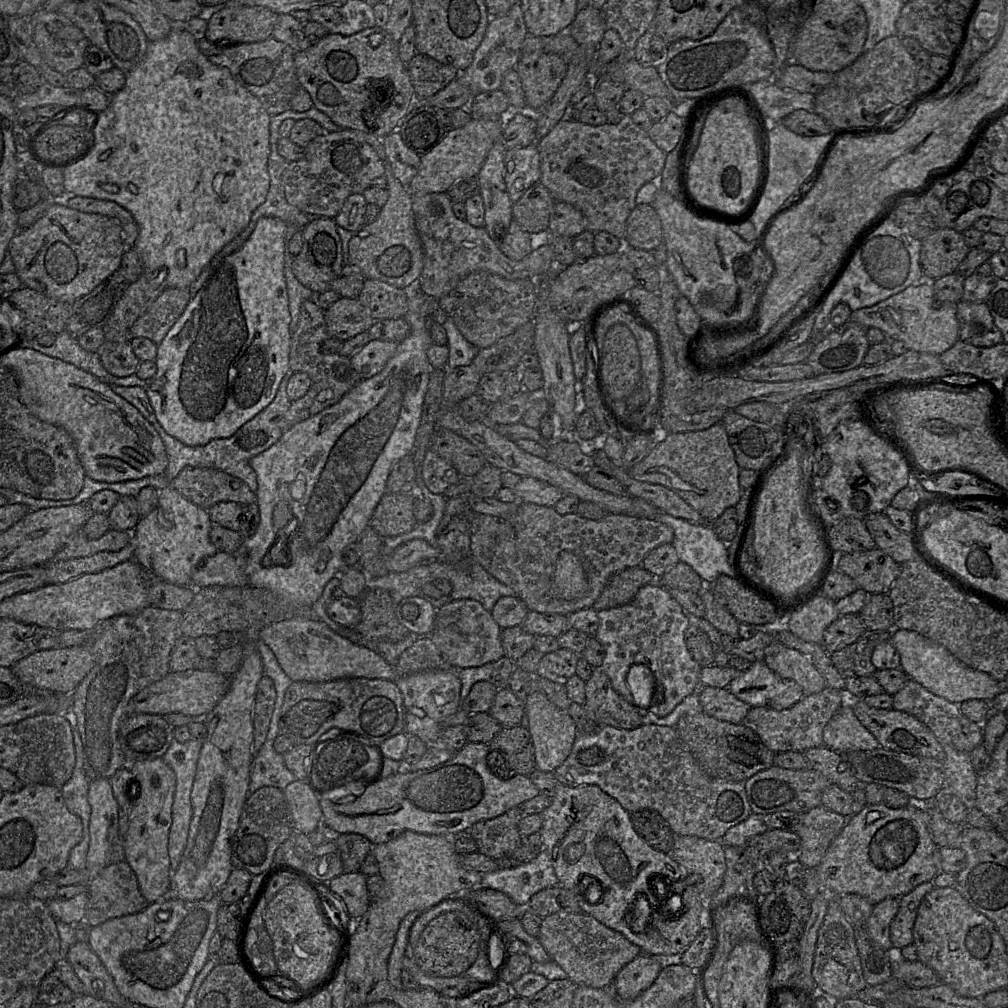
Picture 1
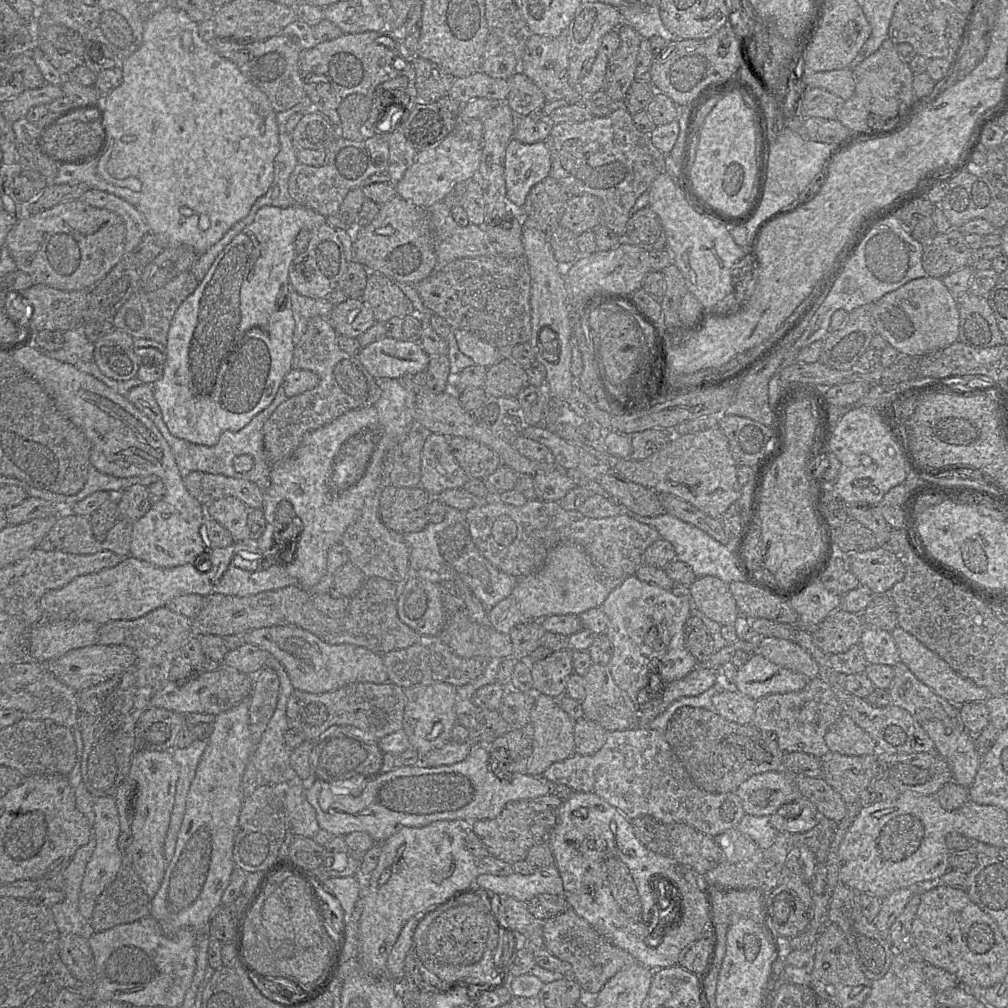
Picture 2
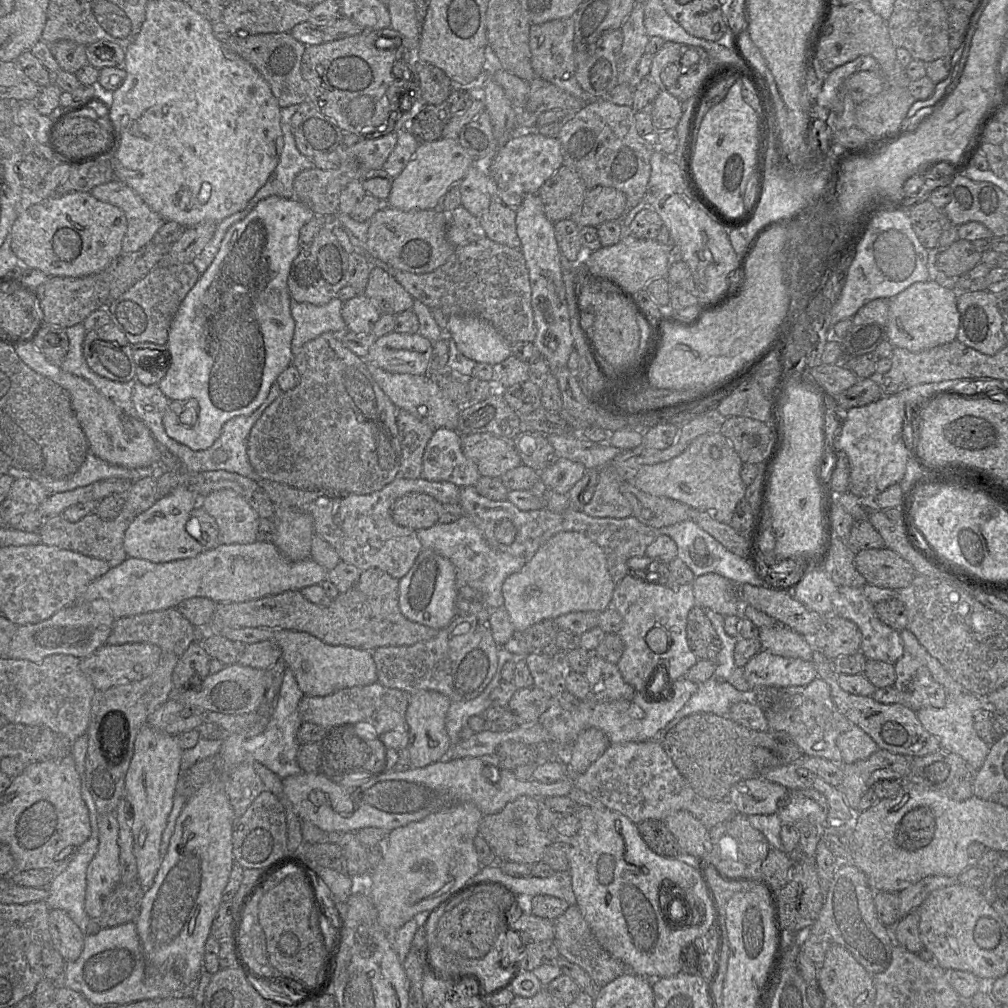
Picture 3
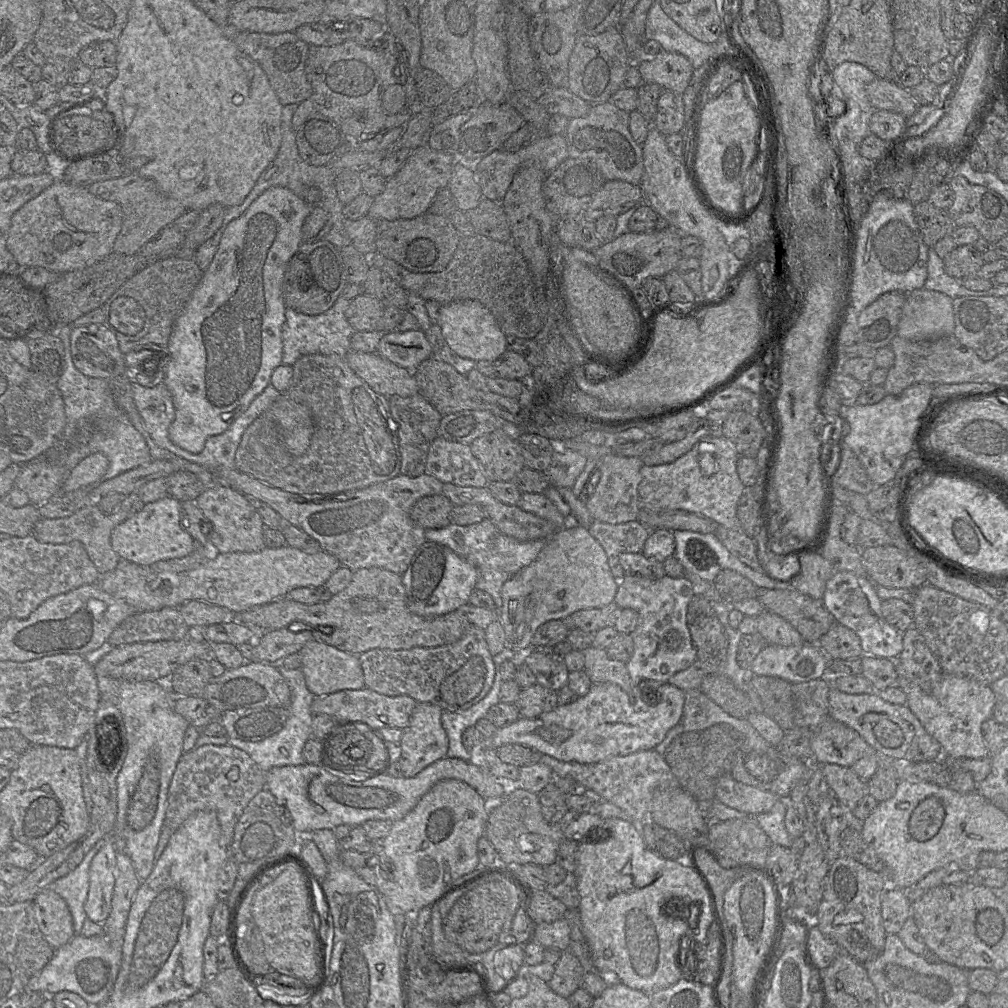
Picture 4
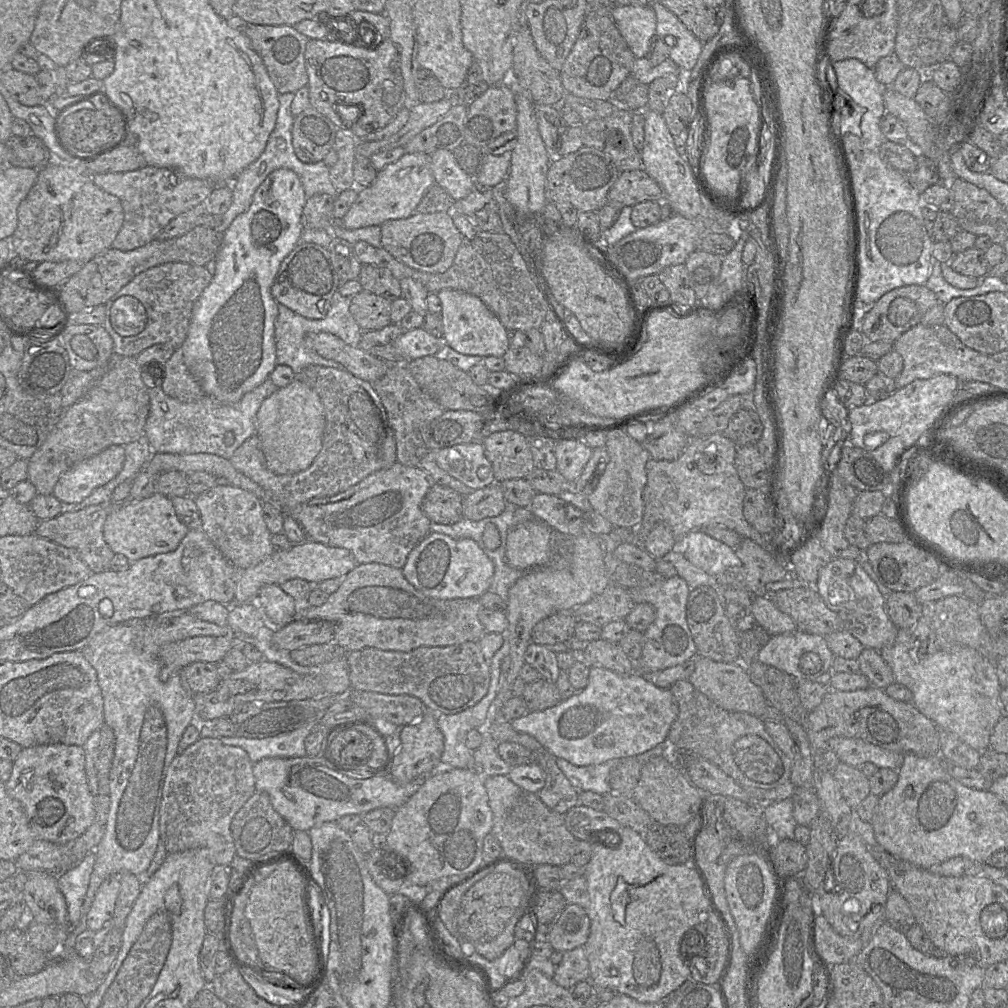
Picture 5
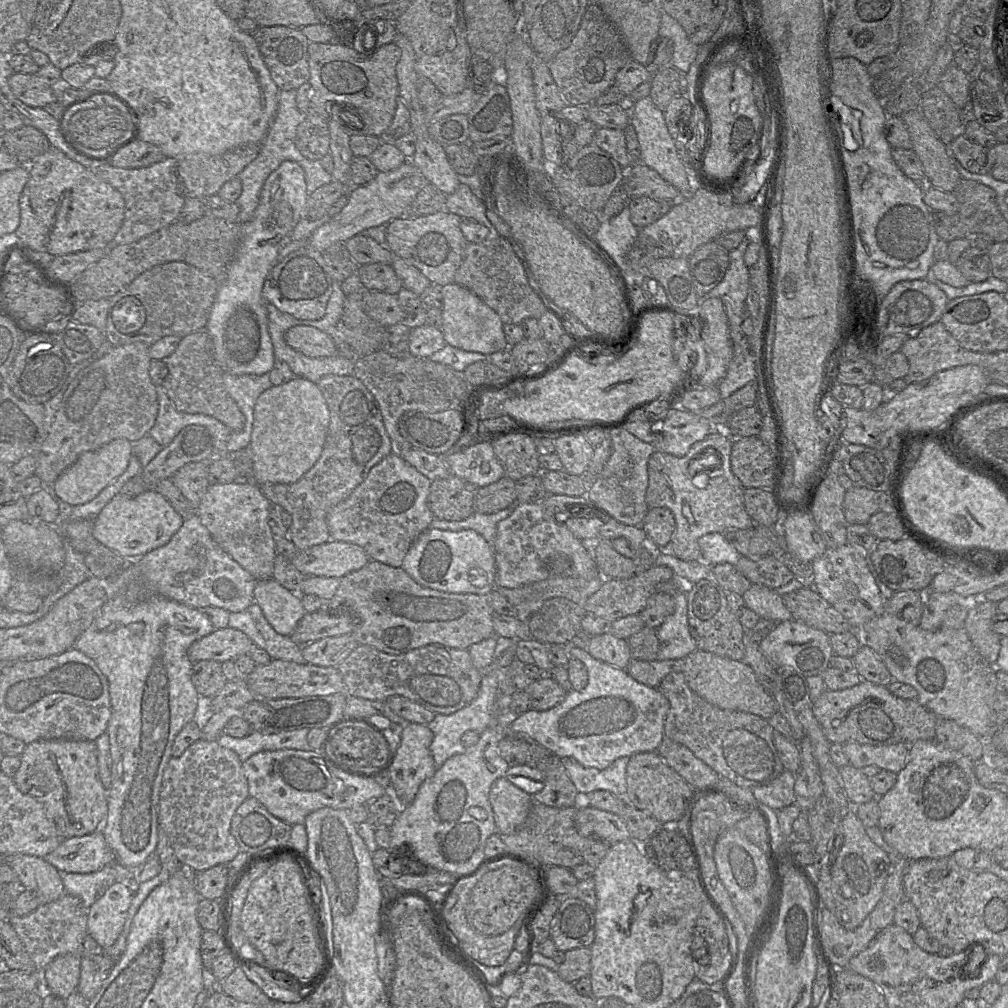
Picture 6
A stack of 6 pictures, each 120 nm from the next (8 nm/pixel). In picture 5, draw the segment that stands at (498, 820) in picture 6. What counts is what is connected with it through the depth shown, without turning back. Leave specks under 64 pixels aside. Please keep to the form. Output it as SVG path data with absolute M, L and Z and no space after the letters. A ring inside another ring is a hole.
M494 775L486 778L485 788L489 806L495 818L504 815L523 792L518 785L505 775Z

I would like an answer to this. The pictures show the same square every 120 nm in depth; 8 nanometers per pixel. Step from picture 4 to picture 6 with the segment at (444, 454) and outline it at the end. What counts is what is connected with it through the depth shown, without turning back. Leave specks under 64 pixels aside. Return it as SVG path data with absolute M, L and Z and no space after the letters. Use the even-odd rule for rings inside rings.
M478 440L469 445L461 451L443 456L451 474L477 487L488 486L505 476L491 441Z

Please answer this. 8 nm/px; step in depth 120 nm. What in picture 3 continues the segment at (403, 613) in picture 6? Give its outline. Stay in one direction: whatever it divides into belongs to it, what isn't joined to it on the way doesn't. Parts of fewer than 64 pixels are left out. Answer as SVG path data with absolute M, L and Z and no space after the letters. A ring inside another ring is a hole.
M371 568L371 569L362 571L356 584L352 586L348 591L344 593L339 593L339 595L335 599L333 599L331 604L327 607L321 607L314 603L311 603L301 594L300 591L296 591L296 590L288 590L277 595L265 596L259 599L250 600L246 602L218 603L216 606L215 612L213 614L213 617L206 628L206 631L219 632L224 628L246 628L246 627L280 628L280 629L296 630L296 631L303 631L303 632L309 633L329 645L335 645L335 646L344 645L344 646L349 646L356 649L367 650L367 651L373 651L376 648L386 647L386 646L411 646L417 642L426 641L435 637L439 630L433 629L423 624L410 621L409 619L403 616L403 614L399 609L399 604L398 604L398 589L399 589L398 579L390 576L388 573L384 572L381 569Z

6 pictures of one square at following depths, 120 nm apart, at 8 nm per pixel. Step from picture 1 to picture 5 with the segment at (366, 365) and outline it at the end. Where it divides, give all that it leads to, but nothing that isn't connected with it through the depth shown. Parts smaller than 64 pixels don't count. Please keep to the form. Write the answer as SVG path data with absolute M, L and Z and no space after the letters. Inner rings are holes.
M423 328L403 333L395 340L396 353L404 362L425 356L434 356L444 345L443 338L437 338Z

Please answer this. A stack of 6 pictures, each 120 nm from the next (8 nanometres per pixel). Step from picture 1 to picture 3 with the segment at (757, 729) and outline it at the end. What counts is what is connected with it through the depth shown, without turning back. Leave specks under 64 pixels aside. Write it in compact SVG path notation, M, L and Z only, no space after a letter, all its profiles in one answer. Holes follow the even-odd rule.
M820 677L806 685L780 688L776 701L764 711L764 715L768 722L768 730L789 734L804 755L843 764L836 740L854 724L839 712L831 698L829 685Z

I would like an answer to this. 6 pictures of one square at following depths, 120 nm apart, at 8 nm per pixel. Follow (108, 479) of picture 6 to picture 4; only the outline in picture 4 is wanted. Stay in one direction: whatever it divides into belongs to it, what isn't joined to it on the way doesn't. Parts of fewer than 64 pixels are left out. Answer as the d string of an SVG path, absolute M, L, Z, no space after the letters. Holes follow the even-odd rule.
M92 453L81 460L70 472L62 485L61 493L70 493L100 480L109 466L107 457L102 453Z

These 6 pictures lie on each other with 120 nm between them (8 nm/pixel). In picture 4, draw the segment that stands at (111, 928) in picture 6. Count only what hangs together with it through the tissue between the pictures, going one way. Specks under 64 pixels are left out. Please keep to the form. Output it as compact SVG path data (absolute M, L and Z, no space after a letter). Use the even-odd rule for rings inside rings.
M113 834L105 837L99 845L100 849L90 864L89 892L84 909L90 920L103 924L112 908L116 882L116 850Z

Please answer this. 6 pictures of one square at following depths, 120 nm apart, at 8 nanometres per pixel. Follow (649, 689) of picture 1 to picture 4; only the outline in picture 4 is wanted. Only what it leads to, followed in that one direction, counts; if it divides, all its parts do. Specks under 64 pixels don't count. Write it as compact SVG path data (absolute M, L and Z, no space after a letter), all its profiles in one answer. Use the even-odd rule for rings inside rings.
M625 574L618 582L615 603L621 608L637 611L638 624L631 633L634 651L626 663L633 686L648 679L668 683L675 673L689 667L697 658L686 623L687 607L694 596L694 586L686 577L649 579Z

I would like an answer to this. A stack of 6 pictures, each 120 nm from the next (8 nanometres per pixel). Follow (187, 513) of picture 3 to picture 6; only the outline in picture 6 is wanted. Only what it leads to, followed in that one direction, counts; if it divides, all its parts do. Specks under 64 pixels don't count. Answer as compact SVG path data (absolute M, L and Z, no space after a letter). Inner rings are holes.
M155 489L138 495L118 493L93 520L93 535L102 545L126 560L137 560L148 552L167 544L181 528L185 518Z

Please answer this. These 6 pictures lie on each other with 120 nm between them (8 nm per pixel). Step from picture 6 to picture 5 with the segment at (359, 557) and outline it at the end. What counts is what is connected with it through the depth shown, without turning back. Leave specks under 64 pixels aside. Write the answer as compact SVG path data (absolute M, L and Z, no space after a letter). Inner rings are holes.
M305 540L299 544L293 544L288 550L275 550L270 556L255 566L246 569L234 568L234 580L236 590L233 604L242 604L255 601L259 590L269 584L280 585L283 582L300 578L312 585L332 579L344 578L358 563L352 553L344 548L330 547L312 540Z

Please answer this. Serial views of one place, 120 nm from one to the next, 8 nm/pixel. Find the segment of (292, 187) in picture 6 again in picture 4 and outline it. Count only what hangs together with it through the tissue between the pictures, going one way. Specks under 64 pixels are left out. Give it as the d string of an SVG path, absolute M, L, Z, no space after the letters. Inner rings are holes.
M271 187L254 200L240 217L232 220L226 226L210 265L203 272L202 278L176 318L166 346L167 362L163 383L172 396L175 408L174 420L169 427L168 435L170 440L180 448L193 454L200 453L206 440L213 435L223 433L232 421L248 408L252 400L270 384L273 371L282 365L282 327L286 321L286 305L282 294L283 277L289 261L303 243L302 226L312 208L313 205L296 196L291 190L284 187Z

